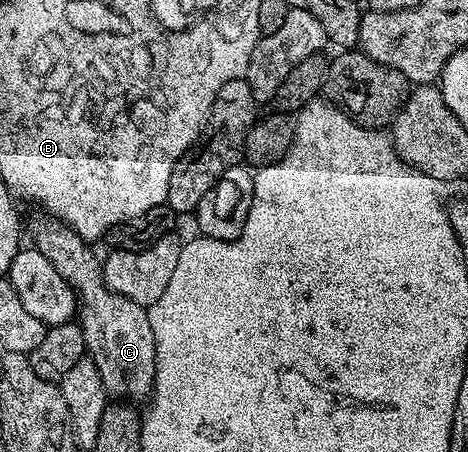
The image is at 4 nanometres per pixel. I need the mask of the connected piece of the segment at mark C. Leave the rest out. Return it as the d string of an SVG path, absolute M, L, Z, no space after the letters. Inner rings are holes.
M46 219L47 221L39 221L35 225L35 241L33 241L34 248L41 251L41 255L45 255L45 259L49 259L49 263L53 263L53 267L57 267L57 271L60 272L61 277L71 284L72 289L75 291L77 298L77 324L80 329L83 330L83 343L86 352L89 354L89 360L97 367L97 371L101 375L101 383L105 387L108 398L111 399L123 399L119 397L128 397L131 401L143 401L146 402L150 398L155 387L155 340L153 339L153 327L149 327L149 315L147 309L144 306L133 303L133 299L125 299L121 295L112 293L107 288L105 279L103 278L103 263L100 254L95 254L90 244L84 241L81 235L77 235L72 229L67 228L62 221L58 219Z

